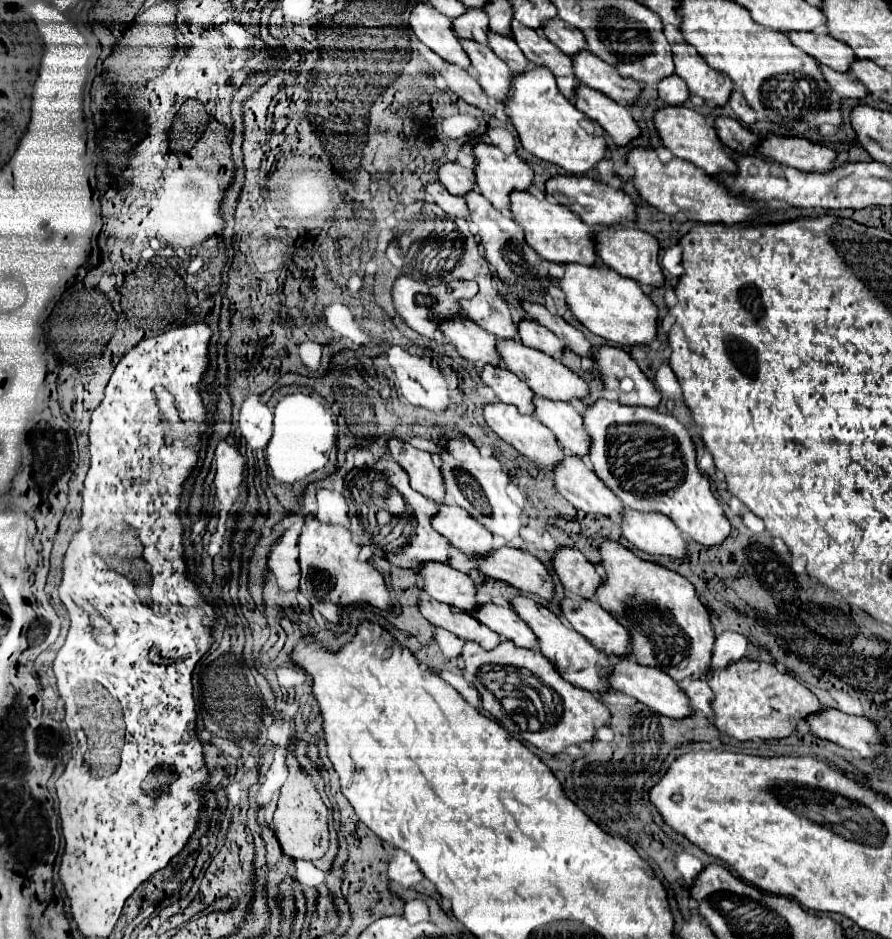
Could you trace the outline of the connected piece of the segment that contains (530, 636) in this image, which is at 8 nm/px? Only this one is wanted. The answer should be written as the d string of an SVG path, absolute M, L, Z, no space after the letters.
M484 604L482 608L478 608L476 618L498 632L504 640L514 642L518 648L536 648L538 640L534 638L534 632L530 630L530 626L526 626L526 622L522 622L522 618L518 618L514 610L496 604Z

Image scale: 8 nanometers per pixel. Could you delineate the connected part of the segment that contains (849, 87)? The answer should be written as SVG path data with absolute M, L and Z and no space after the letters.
M820 66L822 74L826 78L826 82L832 86L832 90L840 96L840 98L852 98L852 100L864 100L868 96L866 86L862 86L862 82L858 82L852 74L842 74L842 72L834 72L828 66Z

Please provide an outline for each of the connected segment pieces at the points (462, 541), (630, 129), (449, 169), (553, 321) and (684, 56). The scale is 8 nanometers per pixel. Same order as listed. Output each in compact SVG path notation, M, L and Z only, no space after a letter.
M438 506L438 514L432 518L432 526L466 556L486 558L496 550L492 534L458 506Z
M580 86L576 90L574 104L588 118L594 118L618 146L628 146L634 138L638 138L642 134L638 122L632 118L632 114L624 106L620 106L614 100L600 94L598 90Z
M448 162L438 168L438 178L446 186L446 190L454 196L466 196L470 190L476 188L474 170L460 166L458 162Z
M522 302L522 308L526 314L530 314L536 322L540 322L542 326L546 326L548 330L552 330L558 338L562 338L566 342L566 348L574 354L578 354L580 358L590 358L592 360L592 344L586 340L586 336L570 326L568 322L564 322L560 316L550 314L542 304L532 304L532 302Z
M674 44L672 52L676 74L688 84L690 92L718 108L726 106L734 90L732 80L722 72L712 70L690 44Z

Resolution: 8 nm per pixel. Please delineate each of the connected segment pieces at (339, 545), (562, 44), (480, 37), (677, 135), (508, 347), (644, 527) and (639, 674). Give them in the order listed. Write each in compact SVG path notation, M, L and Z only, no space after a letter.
M306 516L302 534L300 534L300 590L310 600L310 606L318 608L322 614L338 624L338 606L352 606L352 604L372 604L384 612L390 612L394 608L394 602L390 598L390 592L384 584L382 574L368 562L362 562L360 550L362 546L352 540L352 532L344 526L330 526L314 516Z
M554 18L554 20L550 20L546 24L544 36L550 42L554 42L568 56L574 56L574 54L580 54L580 52L588 50L586 38L584 38L582 30L578 30L576 26L570 26L566 22L562 22L560 18Z
M466 10L464 16L460 16L460 18L454 20L454 32L460 38L476 40L482 46L488 46L486 38L488 38L490 26L488 26L486 12L482 12L482 10Z
M668 106L668 108L662 108L662 110L656 112L654 122L656 122L656 128L658 128L660 136L662 136L664 146L674 156L692 162L694 166L698 166L704 172L708 172L710 176L712 174L722 174L722 172L728 172L728 174L736 174L738 172L736 162L732 160L730 152L720 142L712 122L708 122L702 114L698 114L698 112L690 110L690 108L684 108L684 106Z
M506 340L506 342L498 344L498 352L500 352L504 364L508 366L508 370L514 372L522 382L526 382L528 388L532 392L536 392L536 396L558 400L558 402L570 402L570 400L582 400L590 394L588 384L578 374L568 370L560 360L554 360L554 358L542 354L540 350L528 348L522 342Z
M626 510L622 516L622 536L638 550L666 556L672 560L688 560L688 544L680 530L668 518L658 512L634 512Z
M622 658L622 660L614 662L614 674L610 676L610 684L614 686L614 690L620 690L620 692L636 698L638 702L646 704L648 708L656 710L662 716L668 716L674 720L684 720L694 714L694 708L692 708L688 696L684 694L684 690L678 686L676 680L672 680L662 670L642 666L638 662L634 662L632 658Z

